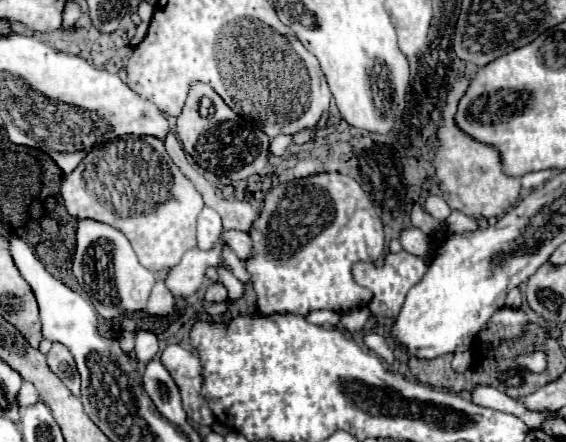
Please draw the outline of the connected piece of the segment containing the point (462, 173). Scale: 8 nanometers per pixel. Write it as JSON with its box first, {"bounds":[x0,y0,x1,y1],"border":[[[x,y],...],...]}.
{"bounds":[434,76,520,218],"border":[[[456,76],[454,86],[448,92],[448,100],[446,106],[442,110],[442,126],[438,128],[438,150],[434,156],[434,178],[438,180],[438,188],[442,190],[442,198],[448,202],[448,206],[452,210],[460,210],[466,216],[484,216],[484,218],[492,218],[492,216],[500,216],[504,214],[516,200],[520,194],[520,178],[516,176],[508,176],[502,172],[502,158],[498,148],[490,146],[490,144],[482,144],[476,138],[468,136],[464,130],[460,130],[454,122],[456,116],[456,108],[460,98],[464,96],[464,92],[470,86],[470,78],[468,76]]]}

